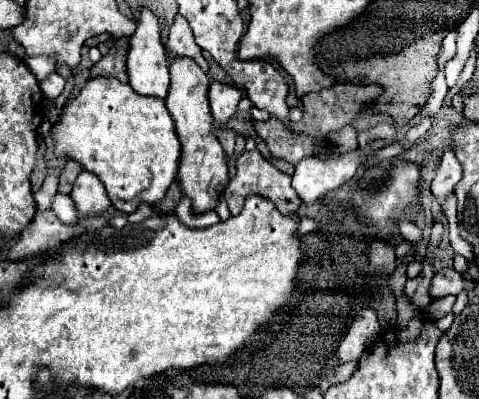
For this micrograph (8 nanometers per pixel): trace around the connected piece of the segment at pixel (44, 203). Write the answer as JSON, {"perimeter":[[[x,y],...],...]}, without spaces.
{"perimeter":[[[48,170],[48,176],[46,176],[44,186],[34,194],[38,210],[50,208],[52,198],[54,198],[54,194],[56,194],[56,186],[58,186],[58,172],[56,172],[56,170]]]}

